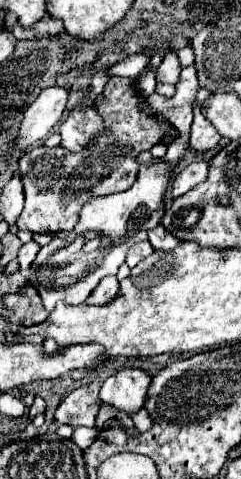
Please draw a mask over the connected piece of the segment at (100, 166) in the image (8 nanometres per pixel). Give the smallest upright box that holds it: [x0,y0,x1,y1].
[17,77,169,233]

